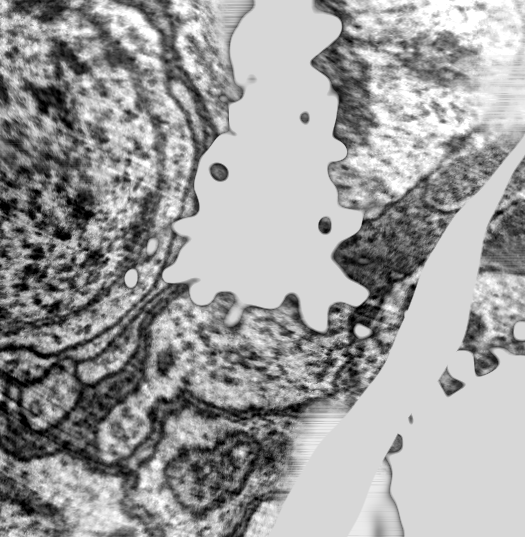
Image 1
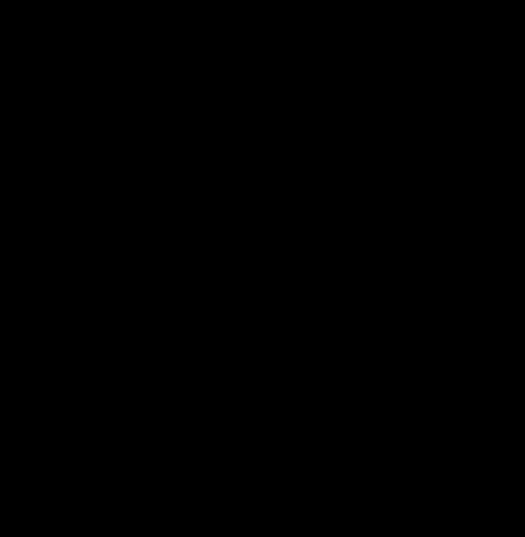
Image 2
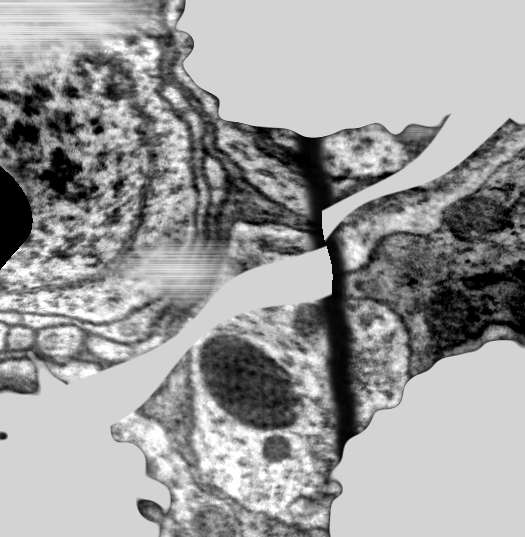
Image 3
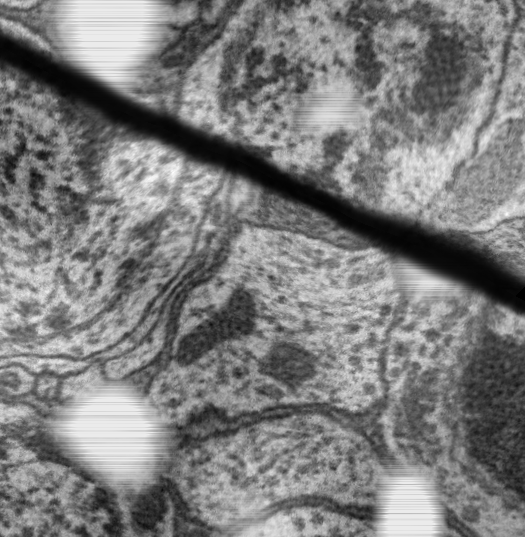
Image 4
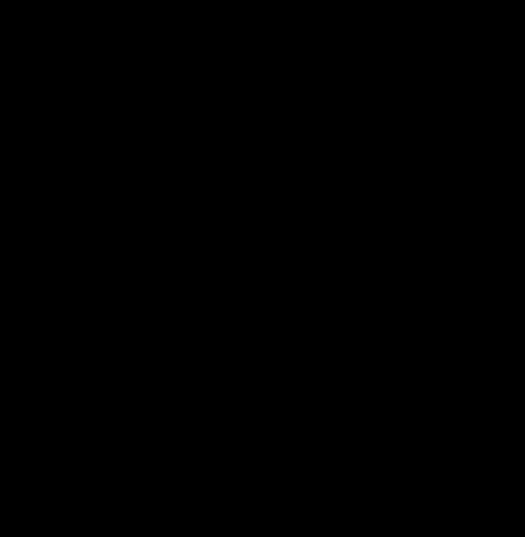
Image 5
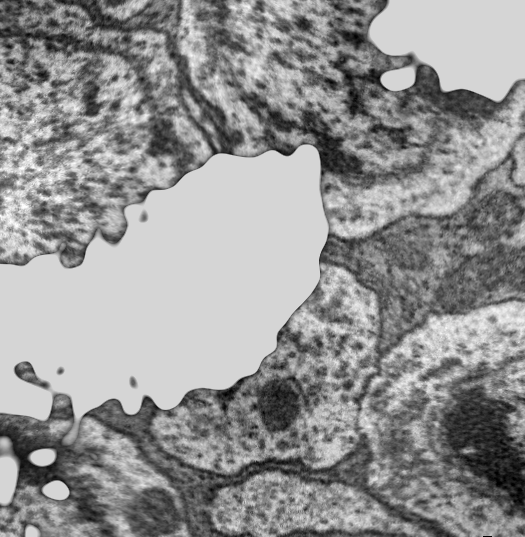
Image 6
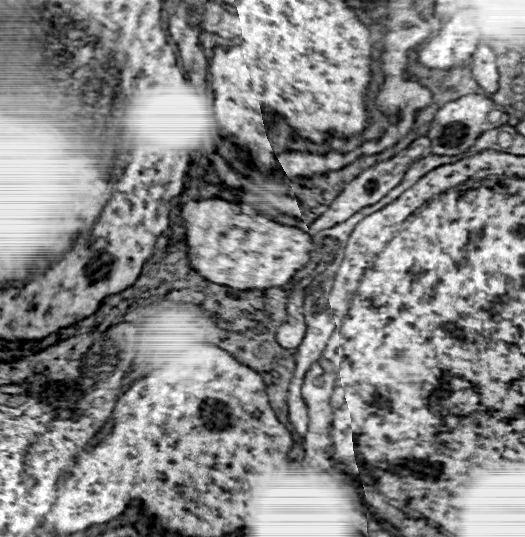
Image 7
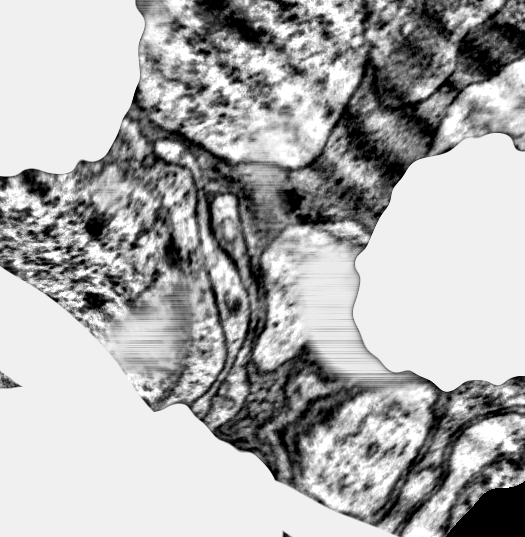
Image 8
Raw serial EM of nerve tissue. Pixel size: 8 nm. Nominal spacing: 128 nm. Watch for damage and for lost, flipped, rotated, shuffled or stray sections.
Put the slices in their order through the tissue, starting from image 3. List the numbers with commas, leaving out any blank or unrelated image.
3, 6, 4, 1, 8, 7

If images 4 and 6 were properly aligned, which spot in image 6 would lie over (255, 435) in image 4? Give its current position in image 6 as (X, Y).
(252, 475)

